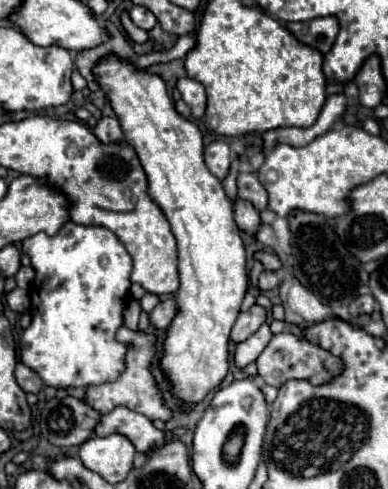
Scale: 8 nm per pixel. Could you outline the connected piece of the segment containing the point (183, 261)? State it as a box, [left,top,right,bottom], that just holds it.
[94,57,248,407]

